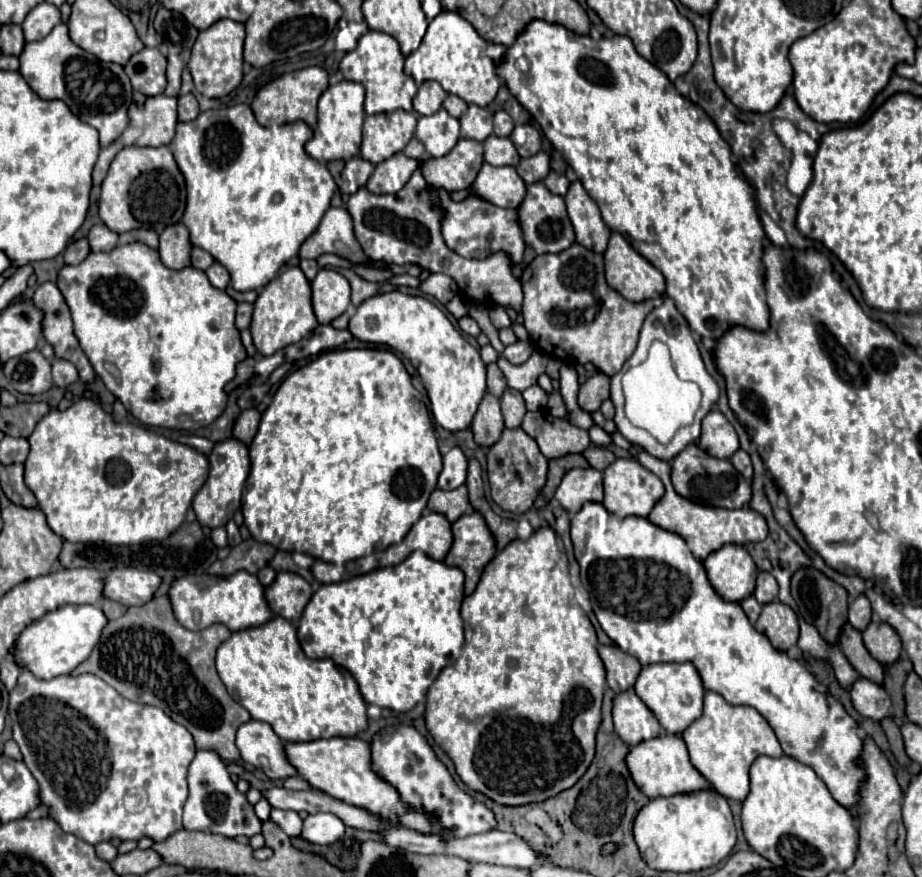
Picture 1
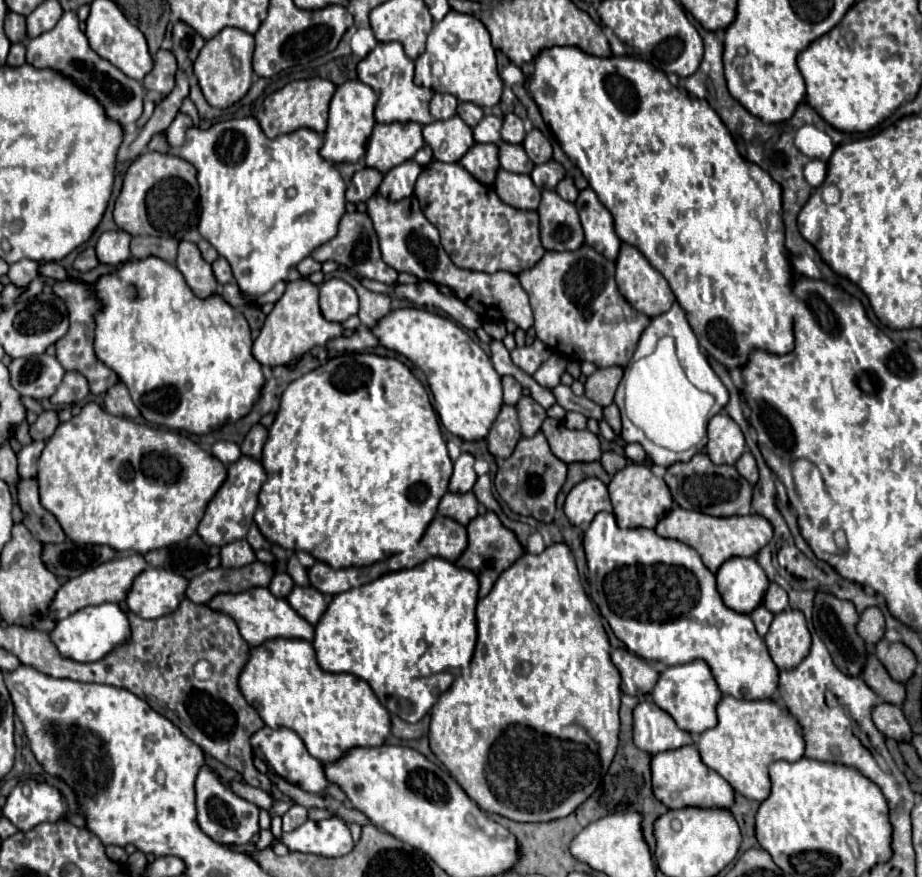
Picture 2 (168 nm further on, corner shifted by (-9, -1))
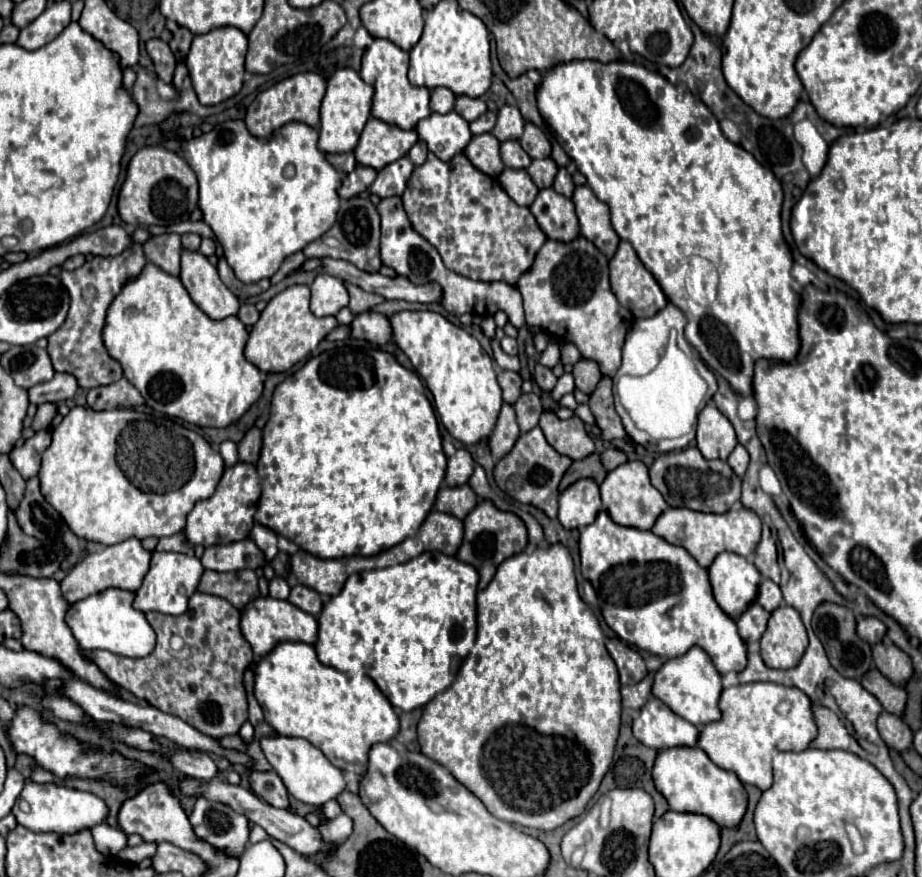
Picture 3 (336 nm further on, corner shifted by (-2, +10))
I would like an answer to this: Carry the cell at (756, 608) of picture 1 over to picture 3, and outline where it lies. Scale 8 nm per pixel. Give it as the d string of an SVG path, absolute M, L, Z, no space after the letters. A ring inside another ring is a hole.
M753 603L739 619L737 619L737 629L739 629L739 635L743 637L745 643L753 643L753 641L759 641L761 635L765 633L767 629L767 621L769 621L769 613Z

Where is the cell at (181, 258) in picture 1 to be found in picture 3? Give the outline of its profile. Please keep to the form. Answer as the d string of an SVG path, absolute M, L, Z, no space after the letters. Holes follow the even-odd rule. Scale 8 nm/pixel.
M183 251L181 283L189 291L193 303L215 321L237 315L241 307L239 299L221 283L215 265L197 251Z

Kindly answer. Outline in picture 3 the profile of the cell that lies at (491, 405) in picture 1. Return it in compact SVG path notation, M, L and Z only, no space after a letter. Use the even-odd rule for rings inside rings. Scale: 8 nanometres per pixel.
M505 403L501 407L495 431L489 439L493 461L497 463L499 459L503 459L513 449L517 439L519 439L519 425L517 425L517 419L515 419L515 409Z

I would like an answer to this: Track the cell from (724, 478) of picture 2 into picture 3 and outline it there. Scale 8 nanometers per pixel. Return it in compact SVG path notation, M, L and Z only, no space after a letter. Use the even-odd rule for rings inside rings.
M697 447L659 455L649 469L651 485L665 497L669 507L685 507L701 513L725 513L741 497L741 479L725 461L709 461Z

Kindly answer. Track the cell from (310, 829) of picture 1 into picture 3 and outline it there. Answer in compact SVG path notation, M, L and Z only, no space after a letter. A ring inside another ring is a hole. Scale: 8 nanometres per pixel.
M341 813L339 817L327 821L325 825L319 827L323 837L327 841L333 841L333 843L343 843L351 833L353 833L353 819L347 817L345 813Z

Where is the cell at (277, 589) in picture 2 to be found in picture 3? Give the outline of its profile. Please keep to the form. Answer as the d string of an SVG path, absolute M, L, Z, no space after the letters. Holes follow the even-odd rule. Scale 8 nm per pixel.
M275 577L269 583L269 595L273 599L287 599L289 597L289 585L287 585L287 581L281 579L281 577Z

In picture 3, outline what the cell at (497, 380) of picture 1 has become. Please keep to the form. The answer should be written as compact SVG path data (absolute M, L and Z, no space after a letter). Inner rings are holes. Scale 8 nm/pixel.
M499 371L497 381L503 389L503 401L515 405L515 401L521 397L521 385L523 385L521 375L515 371Z

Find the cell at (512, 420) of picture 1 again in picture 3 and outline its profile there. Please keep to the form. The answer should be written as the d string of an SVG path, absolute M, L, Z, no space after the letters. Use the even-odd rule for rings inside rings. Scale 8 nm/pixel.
M523 393L513 407L515 407L515 413L517 413L517 423L519 423L521 433L531 431L533 427L537 427L539 417L543 413L539 395L535 395L535 393Z

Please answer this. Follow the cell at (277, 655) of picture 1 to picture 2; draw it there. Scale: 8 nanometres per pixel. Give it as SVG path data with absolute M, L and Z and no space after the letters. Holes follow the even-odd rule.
M276 638L250 648L238 686L246 702L260 714L266 726L294 730L306 744L306 750L320 762L334 762L352 746L380 746L390 732L390 714L378 702L372 688L354 674L324 672L316 662L312 644L302 638Z

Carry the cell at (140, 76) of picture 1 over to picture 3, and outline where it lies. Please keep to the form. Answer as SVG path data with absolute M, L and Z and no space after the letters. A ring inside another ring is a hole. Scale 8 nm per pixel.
M151 39L151 41L147 41L145 47L147 47L149 57L153 59L157 77L163 79L165 83L171 83L177 61L175 61L175 55L173 55L169 43L165 43L165 41L161 41L161 39Z

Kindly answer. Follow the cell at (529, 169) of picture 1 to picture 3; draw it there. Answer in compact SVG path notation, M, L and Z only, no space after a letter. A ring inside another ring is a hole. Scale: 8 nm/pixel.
M547 157L547 159L535 159L527 167L527 173L531 175L531 179L535 181L535 185L539 189L545 189L545 187L553 185L553 179L557 175L557 165L555 165L555 161L551 157Z

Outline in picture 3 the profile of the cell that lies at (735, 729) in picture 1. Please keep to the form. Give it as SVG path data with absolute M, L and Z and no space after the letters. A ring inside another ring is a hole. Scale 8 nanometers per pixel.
M745 683L729 687L721 693L721 721L707 723L701 729L697 745L709 759L733 771L741 783L759 787L761 791L773 785L773 757L781 751L805 751L817 737L817 725L811 711L811 699L797 687L779 683Z

